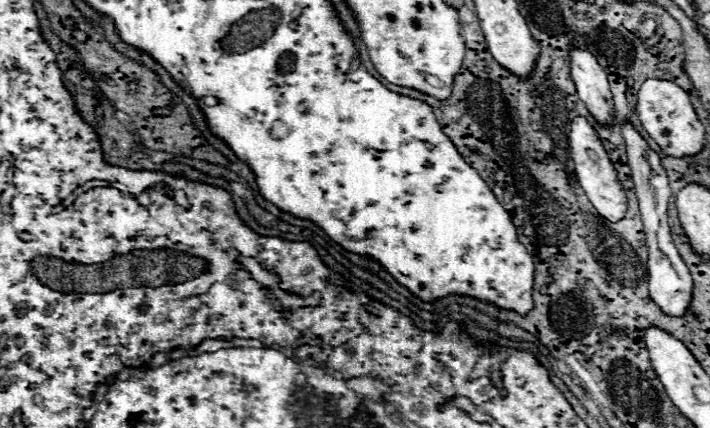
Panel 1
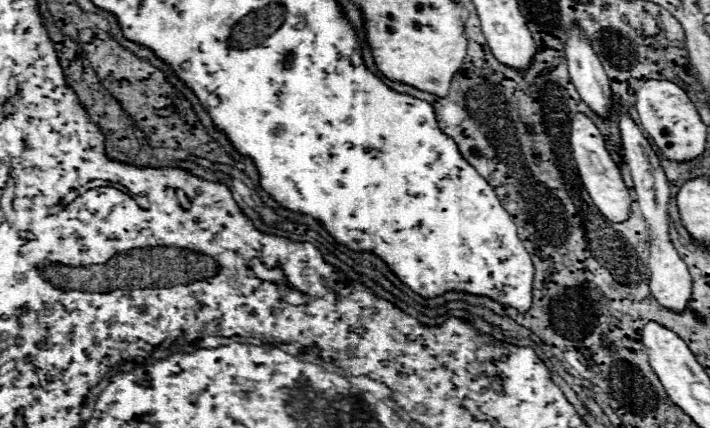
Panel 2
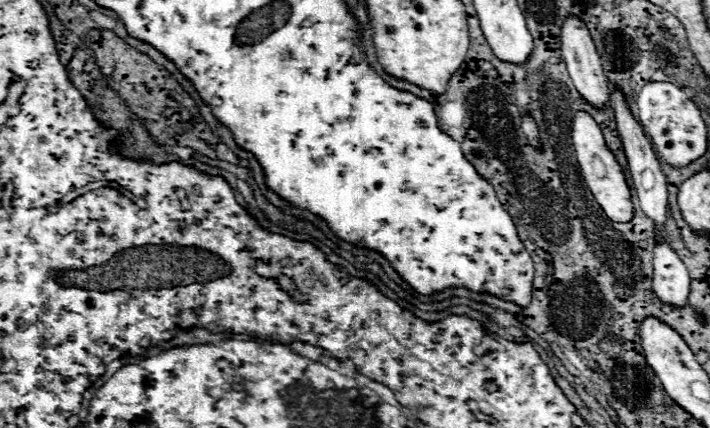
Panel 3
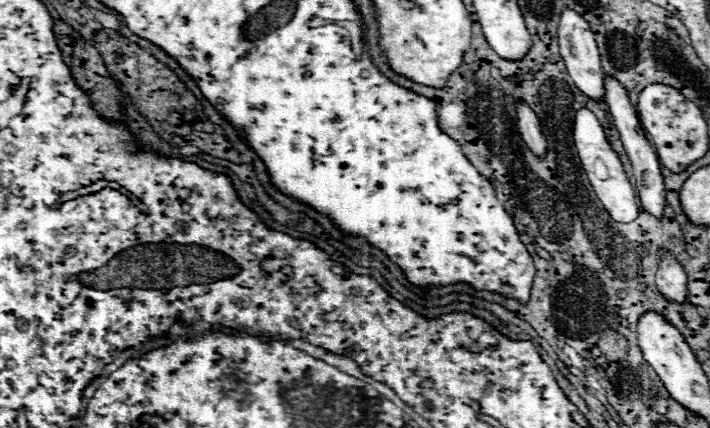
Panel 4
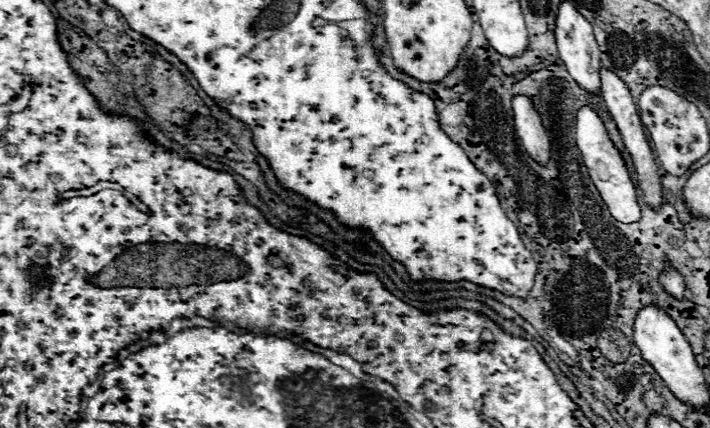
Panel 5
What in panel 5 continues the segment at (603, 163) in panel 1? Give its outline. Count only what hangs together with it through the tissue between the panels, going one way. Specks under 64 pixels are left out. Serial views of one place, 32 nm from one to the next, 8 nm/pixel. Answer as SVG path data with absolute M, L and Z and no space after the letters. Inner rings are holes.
M588 106L580 108L576 114L576 146L582 154L582 160L590 172L590 178L594 182L594 186L598 188L604 204L608 206L610 214L614 216L614 220L630 224L636 222L640 218L640 206L636 200L636 186L630 180L630 174L626 170L626 164L620 156L620 152L614 148L610 136L606 134L606 128L602 124L602 120L598 118L598 114L594 110L590 110Z

